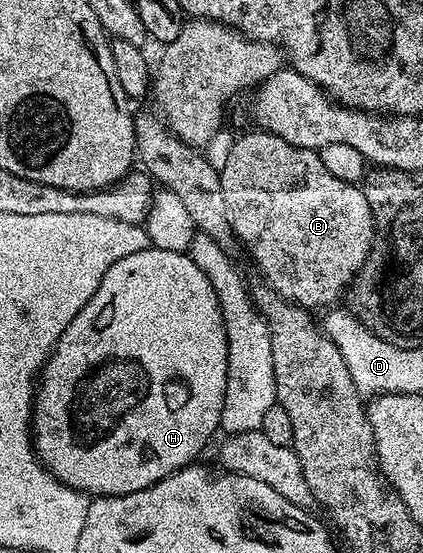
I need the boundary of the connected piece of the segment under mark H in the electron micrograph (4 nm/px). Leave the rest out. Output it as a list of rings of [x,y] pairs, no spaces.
[[[155,248],[132,252],[132,256],[124,256],[124,260],[116,260],[116,264],[108,268],[104,280],[100,280],[100,288],[92,296],[92,300],[88,300],[88,304],[80,308],[72,324],[64,328],[60,340],[54,345],[54,353],[40,371],[40,385],[36,390],[32,419],[32,437],[38,459],[57,482],[63,482],[68,488],[79,490],[87,496],[111,498],[140,492],[177,470],[191,465],[197,459],[194,457],[209,444],[210,437],[216,432],[219,433],[227,376],[228,340],[224,332],[222,309],[208,276],[204,276],[204,272],[196,268],[196,264],[186,252],[162,251]]]

